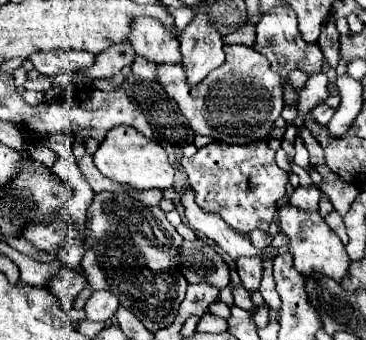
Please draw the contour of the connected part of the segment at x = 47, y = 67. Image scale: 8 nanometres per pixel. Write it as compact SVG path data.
M54 49L54 51L44 51L44 53L32 53L34 69L40 71L42 75L56 75L66 73L66 71L82 71L88 69L94 63L92 53L88 51L76 51L76 49Z

